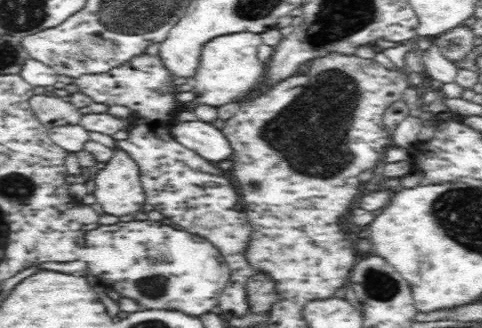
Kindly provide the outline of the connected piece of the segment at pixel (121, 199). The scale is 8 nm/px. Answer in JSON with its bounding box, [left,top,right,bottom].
[93,147,146,217]

